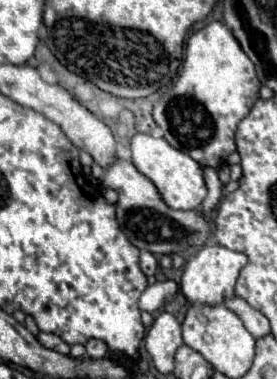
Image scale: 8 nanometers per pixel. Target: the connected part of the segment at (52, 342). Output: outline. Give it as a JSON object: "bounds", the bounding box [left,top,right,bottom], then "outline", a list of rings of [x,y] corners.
{"bounds":[37,332,69,354],"outline":[[[39,332],[37,334],[37,340],[45,346],[45,348],[51,348],[51,350],[57,350],[61,354],[69,354],[69,344],[63,342],[57,334],[47,334],[47,332]]]}

